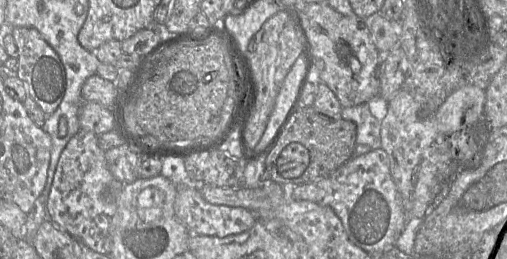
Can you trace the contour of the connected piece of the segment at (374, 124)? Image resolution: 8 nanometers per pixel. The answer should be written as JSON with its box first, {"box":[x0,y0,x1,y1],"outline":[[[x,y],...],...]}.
{"box":[340,103,381,150],"outline":[[[367,103],[344,107],[341,110],[340,116],[342,119],[355,123],[356,145],[369,145],[372,150],[381,148],[381,121],[371,114]]]}

